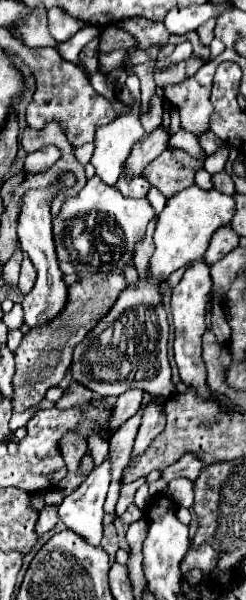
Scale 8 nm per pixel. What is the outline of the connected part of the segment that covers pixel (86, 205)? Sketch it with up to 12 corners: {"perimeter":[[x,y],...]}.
{"perimeter":[[90,178],[54,218],[58,260],[72,262],[66,222],[96,212],[84,274],[124,270],[156,212]]}

